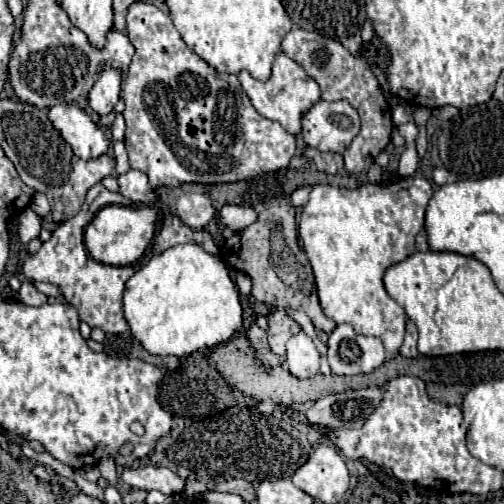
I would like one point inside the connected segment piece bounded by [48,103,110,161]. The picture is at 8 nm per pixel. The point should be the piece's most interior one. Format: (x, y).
(88, 139)

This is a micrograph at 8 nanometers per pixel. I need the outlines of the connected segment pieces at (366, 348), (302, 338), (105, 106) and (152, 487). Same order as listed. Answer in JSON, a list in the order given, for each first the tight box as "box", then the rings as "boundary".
[{"box":[328,325,386,375],"boundary":[[[338,325],[328,339],[328,363],[336,375],[370,373],[386,359],[380,339],[354,333],[350,325]]]},{"box":[286,331,320,379],"boundary":[[[304,331],[296,333],[288,341],[286,357],[288,357],[290,373],[296,375],[298,379],[314,377],[320,371],[320,355],[318,355],[316,343]]]},{"box":[88,67,122,115],"boundary":[[[112,67],[100,71],[100,77],[96,79],[96,83],[88,95],[88,103],[94,113],[106,115],[114,109],[114,105],[118,103],[118,97],[120,97],[120,83],[122,83],[120,71],[112,69]]]},{"box":[122,467,184,495],"boundary":[[[138,467],[138,469],[124,469],[122,481],[130,487],[144,489],[144,491],[160,491],[164,495],[178,495],[184,491],[184,479],[178,473],[166,467]]]}]

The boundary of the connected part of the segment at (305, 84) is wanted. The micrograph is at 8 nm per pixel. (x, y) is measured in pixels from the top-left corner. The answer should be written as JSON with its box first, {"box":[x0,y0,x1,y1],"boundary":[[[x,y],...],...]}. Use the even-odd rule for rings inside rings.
{"box":[238,51,320,135],"boundary":[[[282,51],[276,55],[276,59],[272,63],[272,75],[268,81],[256,81],[248,71],[240,71],[238,79],[240,79],[242,89],[250,97],[254,109],[262,117],[266,117],[270,121],[278,121],[292,135],[300,133],[300,115],[320,99],[318,83],[312,77],[308,77],[306,71],[296,61],[286,57]]]}

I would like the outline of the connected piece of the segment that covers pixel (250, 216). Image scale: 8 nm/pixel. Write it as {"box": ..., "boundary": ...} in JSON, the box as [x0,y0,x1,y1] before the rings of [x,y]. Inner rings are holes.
{"box":[218,205,258,231],"boundary":[[[224,205],[218,213],[218,219],[222,225],[230,227],[232,231],[242,231],[248,225],[256,223],[258,213],[252,207],[244,207],[244,205]]]}

